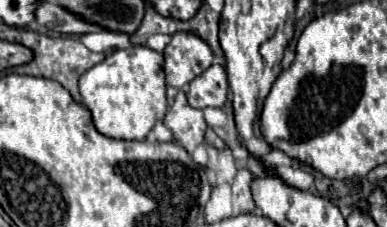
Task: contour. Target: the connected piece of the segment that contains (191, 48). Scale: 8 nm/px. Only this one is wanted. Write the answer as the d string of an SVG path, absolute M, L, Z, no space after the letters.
M174 33L164 49L166 83L184 89L194 77L208 69L214 61L212 49L206 41L200 41L196 33Z

